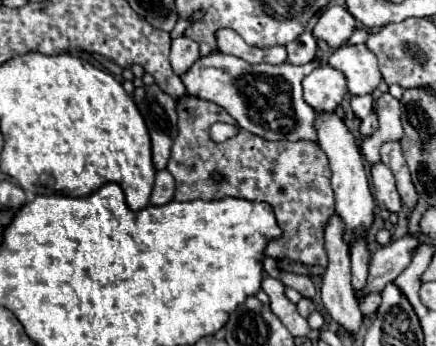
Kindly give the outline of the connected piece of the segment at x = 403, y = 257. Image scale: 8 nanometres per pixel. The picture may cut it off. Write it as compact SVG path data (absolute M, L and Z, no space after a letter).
M403 237L403 239L395 239L389 245L377 249L369 263L367 285L363 289L355 291L355 297L359 299L361 295L367 297L369 293L381 293L385 289L385 285L395 281L395 277L409 265L411 251L417 245L419 245L419 239Z

